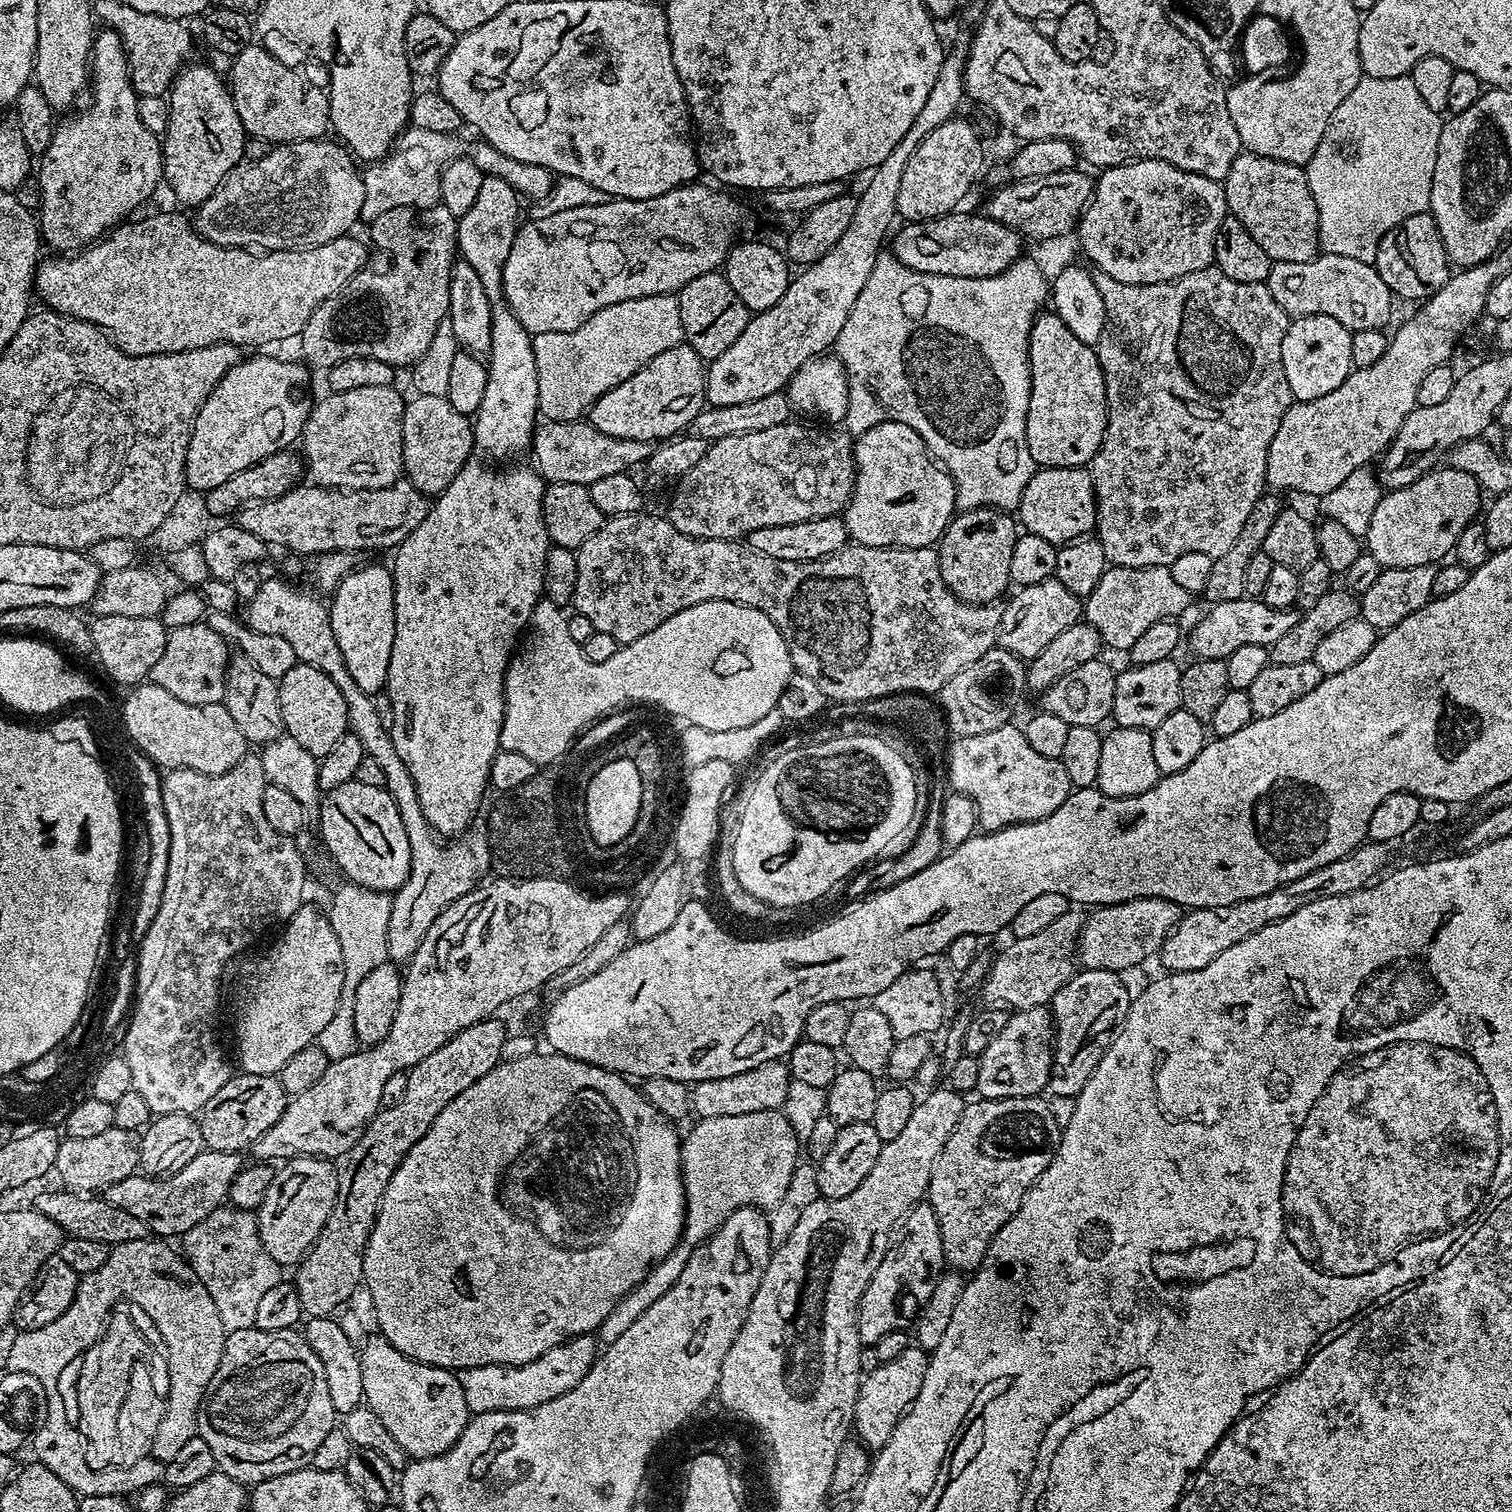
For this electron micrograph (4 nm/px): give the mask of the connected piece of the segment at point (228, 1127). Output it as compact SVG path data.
M249 1072L234 1074L198 1113L205 1149L209 1152L239 1153L251 1149L252 1143L262 1138L262 1134L266 1134L266 1130L282 1118L282 1110L286 1110L289 1099L276 1076Z

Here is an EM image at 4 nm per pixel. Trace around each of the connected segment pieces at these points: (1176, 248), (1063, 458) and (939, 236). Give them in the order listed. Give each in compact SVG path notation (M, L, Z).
M1133 160L1127 164L1119 164L1113 168L1105 168L1099 173L1094 184L1092 200L1084 214L1080 218L1078 233L1080 232L1080 248L1088 255L1087 263L1095 266L1099 271L1110 274L1110 278L1118 278L1118 282L1130 282L1131 284L1157 284L1167 280L1177 280L1186 274L1194 274L1194 270L1202 270L1209 267L1215 261L1214 242L1220 229L1220 223L1229 215L1224 186L1219 180L1211 180L1202 174L1190 174L1186 170L1178 170L1178 166L1168 164L1164 160Z
M1055 310L1041 311L1036 317L1035 323L1032 324L1032 334L1028 339L1028 361L1030 362L1030 378L1032 385L1030 386L1030 406L1026 416L1026 442L1030 446L1030 454L1034 458L1034 462L1040 468L1083 468L1091 465L1094 454L1102 446L1104 441L1104 431L1106 430L1106 422L1108 421L1108 403L1106 402L1106 382L1102 374L1102 366L1096 357L1095 347L1086 342L1080 341L1078 337L1066 327L1066 322L1062 322L1062 318L1058 318Z
M957 210L937 220L914 220L905 223L904 229L891 237L890 255L898 258L898 262L902 262L902 266L910 270L954 278L997 276L1015 260L1021 259L1022 237L1019 232L1007 228L1002 222L990 219L987 214L971 216L964 211Z

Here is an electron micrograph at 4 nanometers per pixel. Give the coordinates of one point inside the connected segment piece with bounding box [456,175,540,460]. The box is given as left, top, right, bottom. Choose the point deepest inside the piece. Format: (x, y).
(503, 426)

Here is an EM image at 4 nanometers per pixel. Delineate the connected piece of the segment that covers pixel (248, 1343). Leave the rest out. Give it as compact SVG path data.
M247 1328L227 1333L221 1361L218 1363L213 1378L205 1388L200 1409L196 1415L196 1435L204 1439L206 1446L210 1446L210 1454L214 1454L214 1462L219 1471L245 1486L255 1486L263 1480L297 1472L311 1465L314 1450L318 1450L318 1446L324 1441L326 1434L330 1434L330 1430L337 1427L337 1424L338 1413L334 1410L334 1402L330 1402L330 1389L326 1387L326 1374L322 1370L322 1362L318 1362L318 1354L314 1354L314 1350L310 1350L310 1346L304 1341L303 1335L299 1331L287 1328L277 1332L263 1332L257 1328Z

